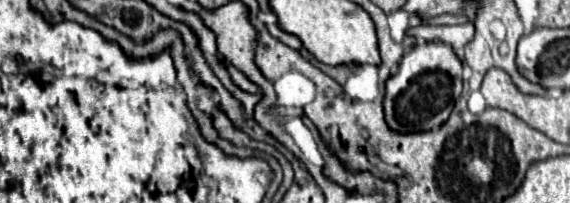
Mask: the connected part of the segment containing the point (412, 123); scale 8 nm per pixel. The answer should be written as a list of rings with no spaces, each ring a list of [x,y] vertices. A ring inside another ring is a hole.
[[[424,43],[406,53],[398,73],[386,79],[384,119],[396,133],[420,133],[444,125],[452,113],[454,101],[462,93],[462,61],[448,43]]]

